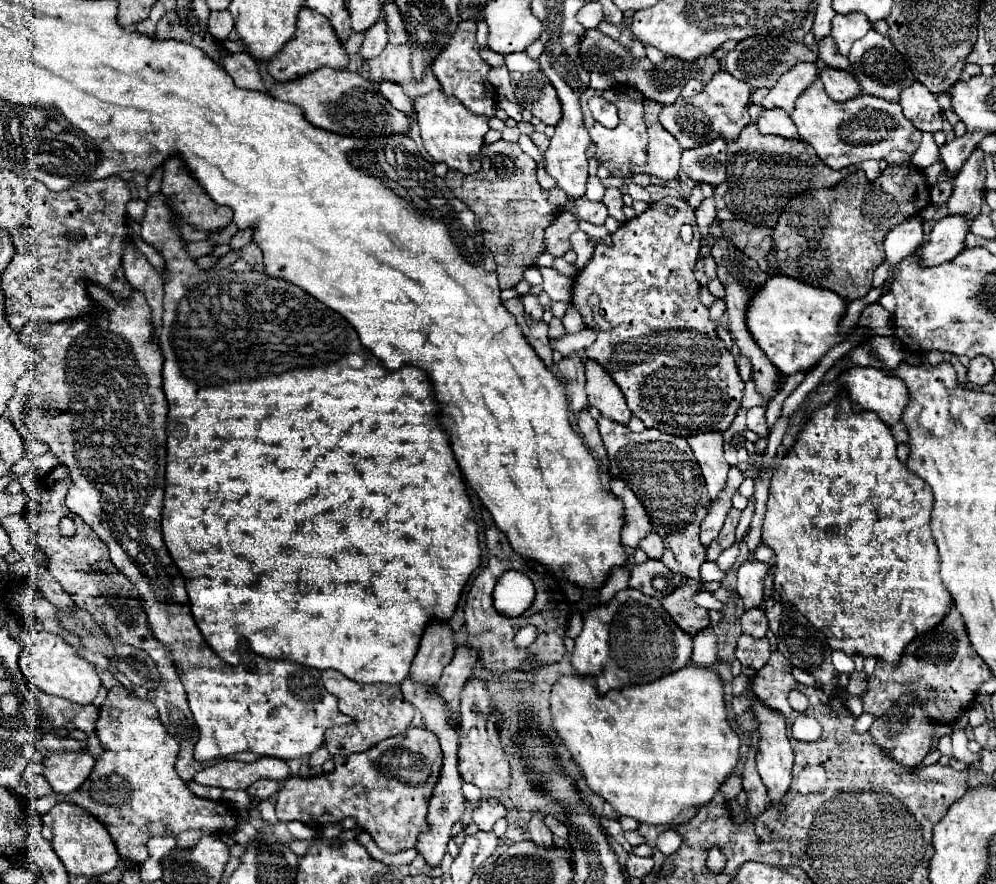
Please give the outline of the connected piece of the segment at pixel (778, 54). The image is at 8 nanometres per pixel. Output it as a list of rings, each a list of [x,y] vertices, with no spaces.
[[[753,36],[743,42],[739,42],[725,60],[725,70],[743,82],[747,82],[753,88],[773,88],[783,72],[791,70],[797,62],[815,62],[815,54],[805,44],[795,44],[787,38],[775,38],[775,36]]]

